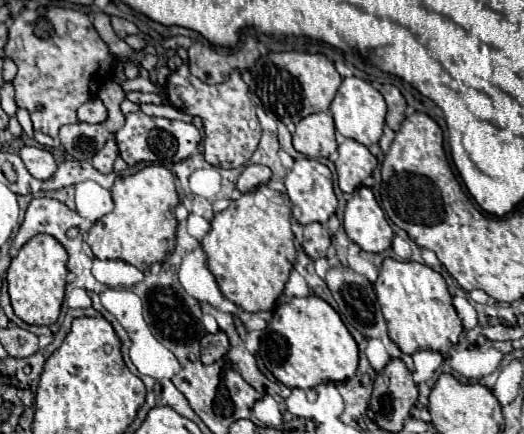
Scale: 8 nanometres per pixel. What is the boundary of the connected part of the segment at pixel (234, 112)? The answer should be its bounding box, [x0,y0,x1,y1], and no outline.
[165,64,261,168]

